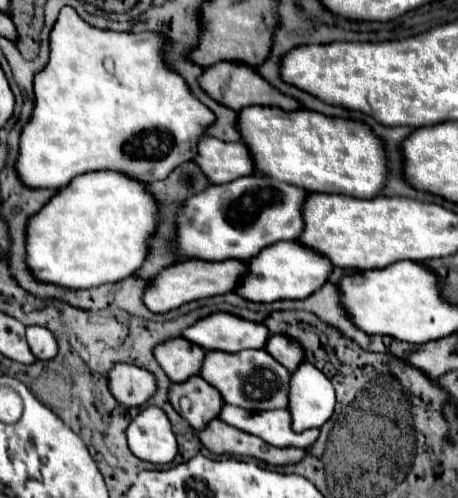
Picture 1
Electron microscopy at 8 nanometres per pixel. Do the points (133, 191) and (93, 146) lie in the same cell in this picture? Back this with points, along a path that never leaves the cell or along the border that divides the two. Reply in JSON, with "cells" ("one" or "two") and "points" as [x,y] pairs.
{"cells":"two","points":[[56,190],[69,185],[70,181],[73,181],[74,177],[78,175],[98,171],[122,173],[122,175],[127,175],[146,185]]}

